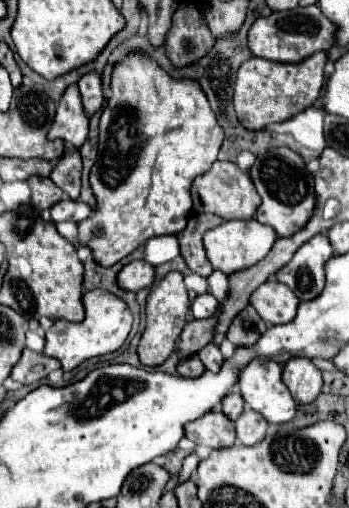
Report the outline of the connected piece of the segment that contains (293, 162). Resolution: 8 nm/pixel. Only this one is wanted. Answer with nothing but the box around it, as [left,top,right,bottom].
[250,147,316,237]

